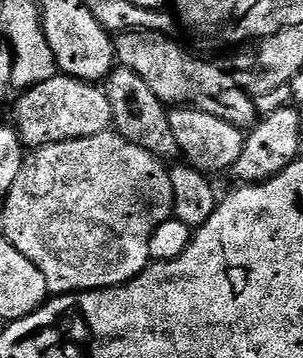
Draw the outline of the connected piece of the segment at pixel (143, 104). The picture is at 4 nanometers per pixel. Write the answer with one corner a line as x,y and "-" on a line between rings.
116,67
105,81
105,91
109,106
112,107
114,131
124,140
133,142
133,146
141,146
141,150
164,162
170,162
174,156
180,155
177,138
173,138
173,126
168,109
157,98
157,94
153,94
153,90
149,90
149,86
145,86
145,82
141,82
141,78
133,74
133,70

